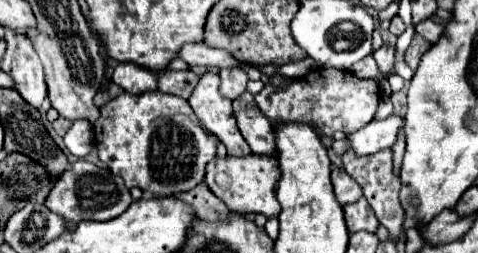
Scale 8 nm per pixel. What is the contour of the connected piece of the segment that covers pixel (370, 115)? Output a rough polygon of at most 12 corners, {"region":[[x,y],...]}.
{"region":[[315,69],[255,101],[271,123],[313,125],[325,147],[335,131],[375,119],[379,85]]}

